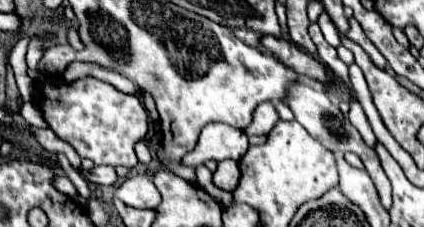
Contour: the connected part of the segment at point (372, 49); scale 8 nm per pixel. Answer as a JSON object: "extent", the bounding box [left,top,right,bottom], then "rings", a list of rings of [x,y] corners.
{"extent":[347,17,385,65],"rings":[[[351,17],[349,19],[349,31],[347,31],[347,37],[349,39],[353,39],[355,43],[359,43],[367,53],[369,53],[369,57],[371,59],[379,59],[379,61],[383,61],[383,65],[385,65],[385,59],[383,59],[383,55],[377,51],[377,47],[367,39],[367,35],[363,33],[363,29],[361,29],[361,25],[355,21],[355,17]]]}

